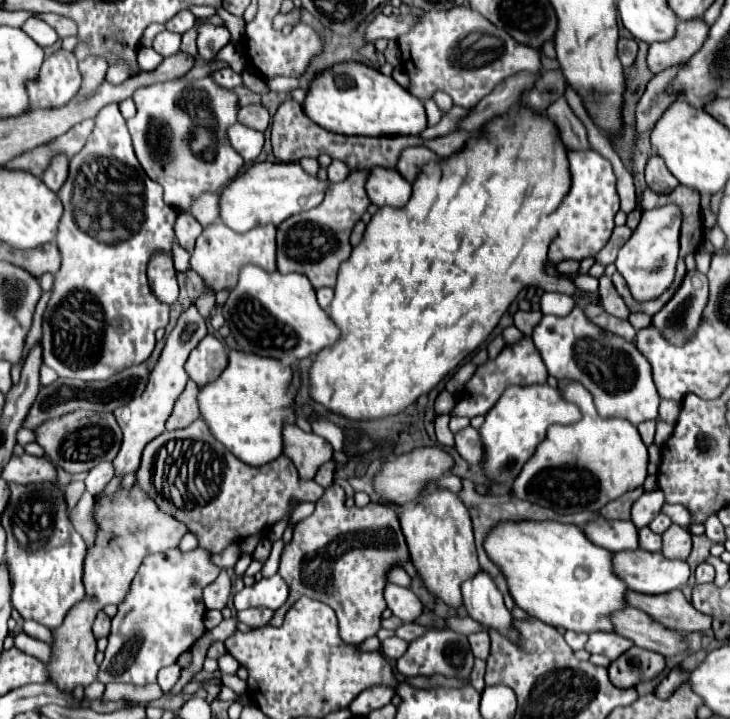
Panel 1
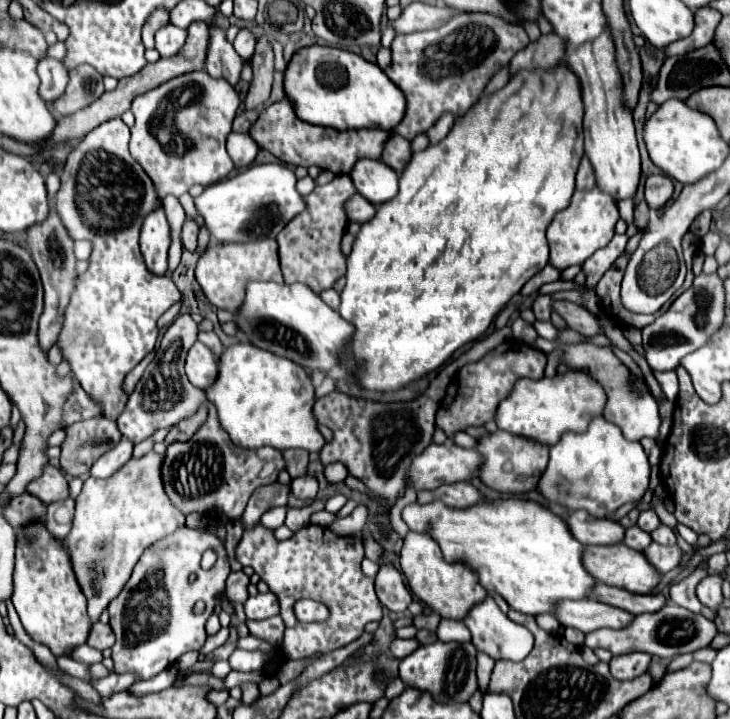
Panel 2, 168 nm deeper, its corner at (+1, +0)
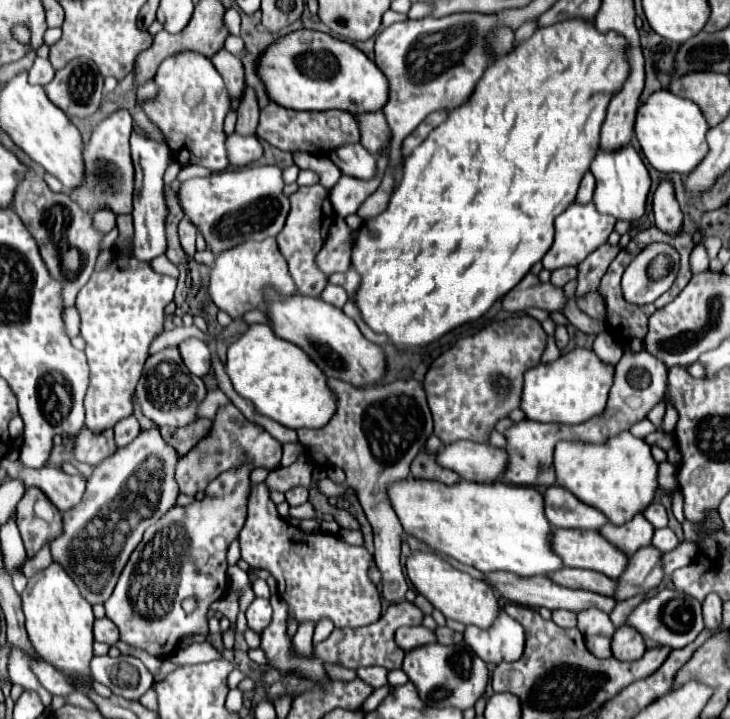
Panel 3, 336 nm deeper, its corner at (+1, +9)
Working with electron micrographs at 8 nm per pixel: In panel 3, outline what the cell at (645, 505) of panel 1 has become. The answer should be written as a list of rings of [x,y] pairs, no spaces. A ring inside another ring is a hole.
[[[652,502],[652,504],[650,504],[642,514],[646,516],[648,522],[652,522],[654,528],[664,528],[664,526],[668,524],[666,510],[664,510],[664,506],[662,506],[660,502]]]

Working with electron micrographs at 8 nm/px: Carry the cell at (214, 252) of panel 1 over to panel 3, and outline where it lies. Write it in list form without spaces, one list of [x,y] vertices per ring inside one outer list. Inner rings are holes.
[[[266,238],[262,242],[242,242],[234,248],[228,248],[220,252],[214,258],[214,264],[210,266],[210,284],[208,294],[212,302],[228,312],[232,318],[244,316],[248,310],[262,306],[262,286],[274,286],[276,290],[282,290],[282,294],[294,294],[294,282],[288,272],[288,264],[278,250],[278,244],[274,238]]]

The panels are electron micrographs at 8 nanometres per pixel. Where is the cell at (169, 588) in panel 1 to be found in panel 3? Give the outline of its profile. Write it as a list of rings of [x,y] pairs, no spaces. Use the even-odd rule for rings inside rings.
[[[230,470],[230,474],[222,474],[218,482],[210,482],[202,502],[186,508],[176,506],[146,530],[126,570],[122,570],[112,596],[104,602],[106,616],[118,626],[122,642],[156,658],[168,658],[184,636],[210,634],[206,614],[210,604],[228,590],[226,550],[246,520],[248,476],[250,470]],[[188,596],[198,598],[198,608],[192,614],[186,614],[180,606]]]

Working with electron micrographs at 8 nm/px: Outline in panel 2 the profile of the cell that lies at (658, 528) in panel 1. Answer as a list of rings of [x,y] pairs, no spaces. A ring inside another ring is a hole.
[[[660,525],[660,527],[658,527],[656,531],[652,531],[650,535],[652,535],[652,541],[662,543],[662,545],[674,545],[674,543],[676,543],[676,533],[674,533],[670,527],[666,527],[666,525]]]

